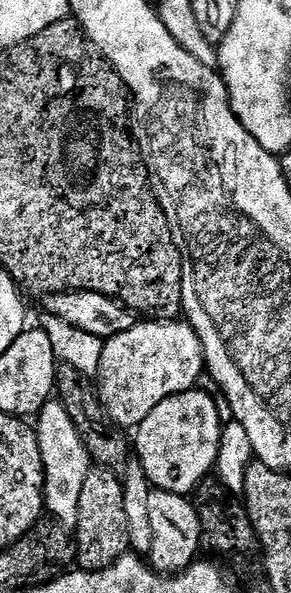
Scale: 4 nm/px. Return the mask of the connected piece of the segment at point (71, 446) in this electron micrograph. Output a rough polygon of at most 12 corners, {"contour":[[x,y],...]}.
{"contour":[[59,399],[34,431],[44,463],[44,503],[78,522],[82,482],[94,461]]}

